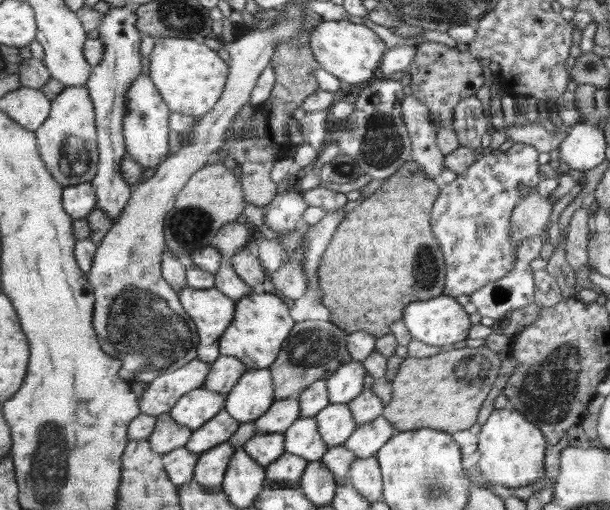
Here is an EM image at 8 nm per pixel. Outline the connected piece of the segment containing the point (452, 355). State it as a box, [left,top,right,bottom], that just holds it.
[382,346,500,433]

